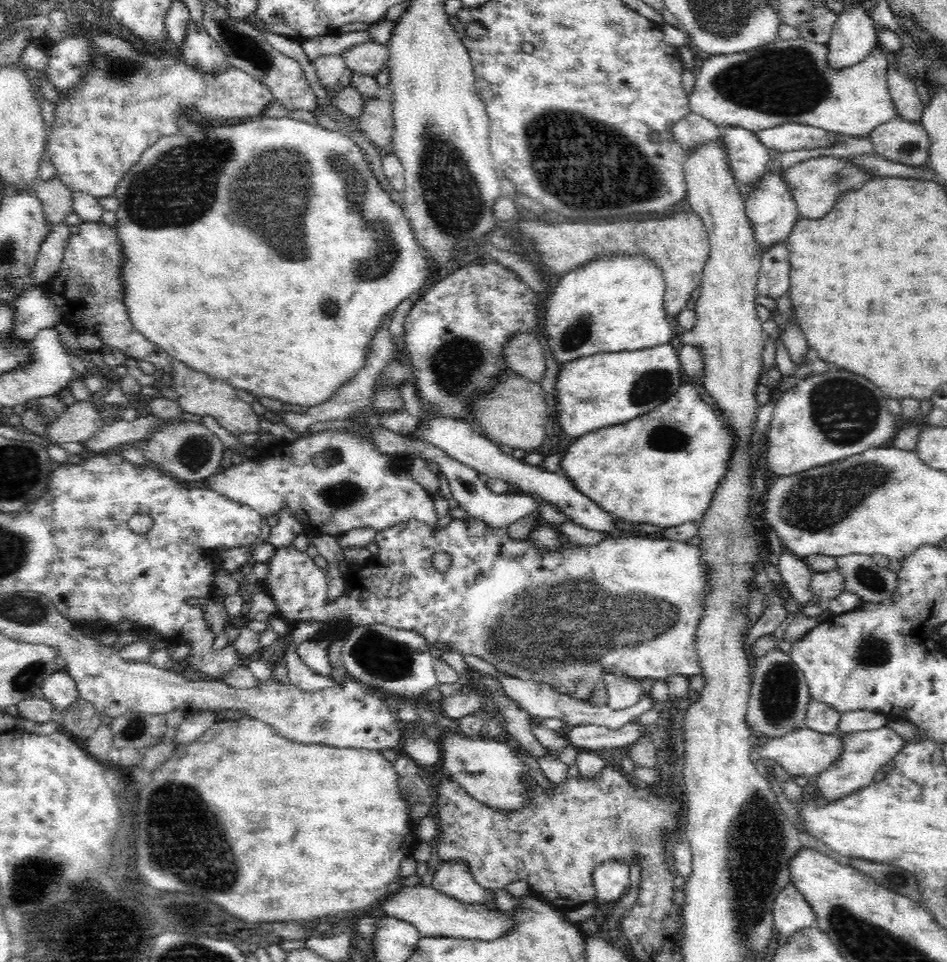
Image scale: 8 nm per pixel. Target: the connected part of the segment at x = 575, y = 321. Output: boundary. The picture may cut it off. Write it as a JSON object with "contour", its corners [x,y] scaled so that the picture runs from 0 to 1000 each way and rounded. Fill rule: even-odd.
{"contour":[[[677,264],[634,266],[610,277],[592,287],[585,301],[570,317],[570,321],[573,321],[570,343],[577,348],[573,354],[577,370],[580,368],[593,379],[624,368],[676,364],[706,357],[712,341],[703,332],[705,326],[700,315],[702,304],[703,291],[698,281]]]}

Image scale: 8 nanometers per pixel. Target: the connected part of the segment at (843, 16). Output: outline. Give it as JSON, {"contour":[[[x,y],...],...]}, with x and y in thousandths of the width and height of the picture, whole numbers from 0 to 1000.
{"contour":[[[900,2],[885,15],[875,42],[874,68],[880,73],[898,71],[910,64],[929,48],[924,22],[909,3]]]}

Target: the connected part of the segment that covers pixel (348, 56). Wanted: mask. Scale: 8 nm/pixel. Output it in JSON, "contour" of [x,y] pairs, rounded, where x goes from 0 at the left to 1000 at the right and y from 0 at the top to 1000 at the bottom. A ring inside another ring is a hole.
{"contour":[[[390,43],[370,50],[363,49],[365,69],[373,76],[398,80],[407,71],[411,60],[411,50],[394,43]]]}

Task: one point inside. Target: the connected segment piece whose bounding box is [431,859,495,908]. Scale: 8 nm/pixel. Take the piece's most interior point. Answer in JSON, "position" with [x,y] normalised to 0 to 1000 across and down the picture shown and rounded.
{"position":[478,912]}

